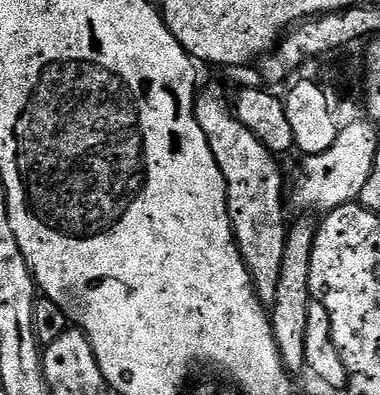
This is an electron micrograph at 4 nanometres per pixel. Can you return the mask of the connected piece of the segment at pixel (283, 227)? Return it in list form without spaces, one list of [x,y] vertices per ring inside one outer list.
[[[213,83],[198,92],[194,115],[195,124],[201,127],[203,138],[209,143],[211,157],[217,160],[221,175],[227,184],[227,214],[231,220],[231,229],[235,233],[235,242],[239,245],[239,254],[243,257],[260,301],[269,307],[277,299],[277,283],[281,283],[281,259],[285,255],[289,228],[289,221],[283,218],[283,173],[279,170],[276,162],[278,160],[248,128],[240,123],[231,110],[230,100],[227,101],[221,86]]]

